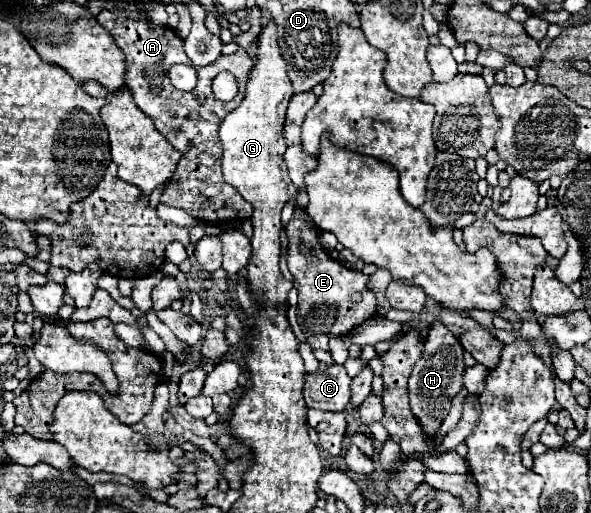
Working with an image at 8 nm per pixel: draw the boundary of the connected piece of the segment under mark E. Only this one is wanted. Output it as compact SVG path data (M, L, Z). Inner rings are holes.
M296 206L294 218L288 222L288 268L298 282L298 322L300 328L312 346L316 358L326 366L332 364L332 356L328 352L328 340L332 336L344 336L368 318L376 314L378 302L372 292L366 290L368 276L356 270L344 268L340 262L332 260L328 252L322 250L318 236L320 232L308 226L302 220L304 210ZM360 294L360 302L352 302L350 296Z

